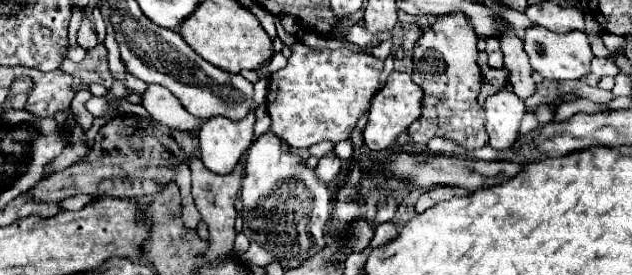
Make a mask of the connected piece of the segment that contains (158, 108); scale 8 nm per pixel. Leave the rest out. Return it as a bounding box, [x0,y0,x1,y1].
[143,83,199,131]

